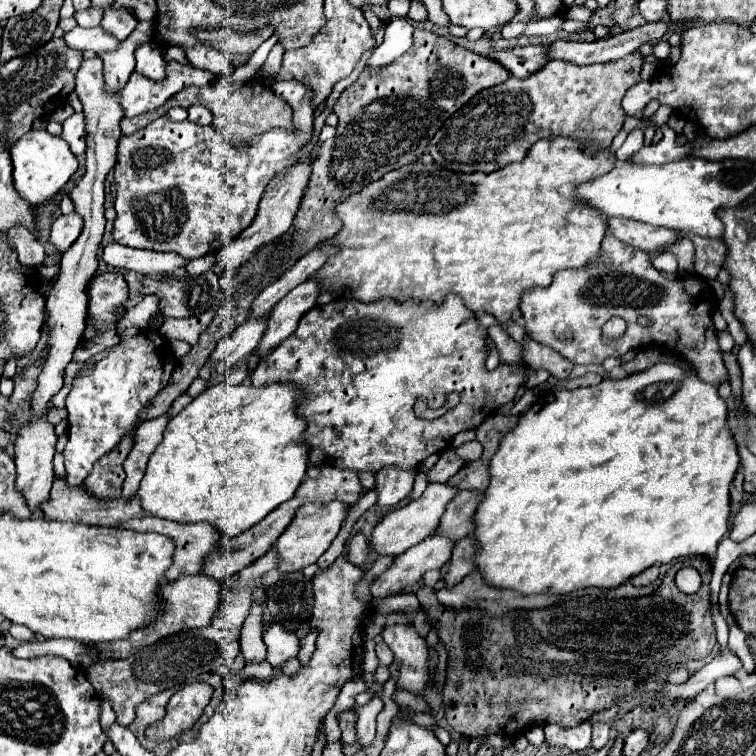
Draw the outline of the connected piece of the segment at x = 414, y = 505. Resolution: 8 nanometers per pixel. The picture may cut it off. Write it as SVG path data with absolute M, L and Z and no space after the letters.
M429 484L427 490L413 502L409 502L403 508L391 510L385 514L385 518L375 526L371 536L371 550L377 556L397 556L409 550L411 546L419 544L427 536L431 536L437 530L439 518L445 512L445 506L451 502L451 498L457 494L457 488L449 488L449 484Z

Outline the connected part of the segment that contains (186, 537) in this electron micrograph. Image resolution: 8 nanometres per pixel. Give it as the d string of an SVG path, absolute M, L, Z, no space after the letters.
M153 516L131 518L125 522L119 522L117 528L131 528L135 532L157 532L157 534L163 534L173 540L175 552L173 552L173 562L163 576L165 582L173 582L177 578L197 574L197 568L201 568L201 556L205 556L205 552L209 552L209 548L213 548L213 540L221 540L221 534L213 532L213 528L209 528L209 524L173 524L173 522L167 522L161 518L153 518Z

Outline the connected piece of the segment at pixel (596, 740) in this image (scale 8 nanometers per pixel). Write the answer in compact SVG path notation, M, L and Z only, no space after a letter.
M593 722L593 740L591 740L591 746L595 750L599 750L607 742L609 742L609 726L605 722Z

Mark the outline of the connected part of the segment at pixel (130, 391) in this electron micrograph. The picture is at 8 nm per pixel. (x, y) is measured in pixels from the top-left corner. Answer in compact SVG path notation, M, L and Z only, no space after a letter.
M145 330L135 336L121 336L119 344L115 344L103 360L95 362L91 374L73 380L73 388L67 396L69 440L63 450L69 484L81 484L89 476L93 464L121 442L135 426L145 404L165 388L175 364L177 358L167 340L161 338L159 332Z

